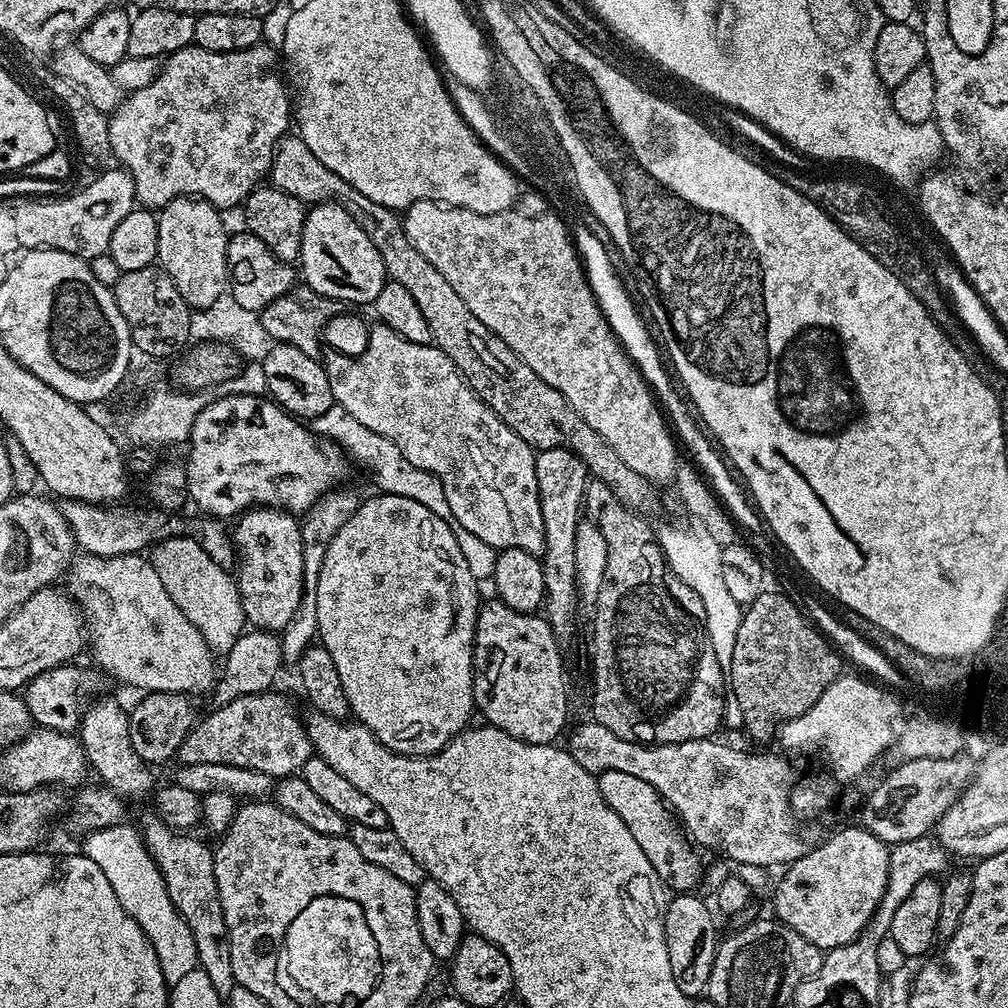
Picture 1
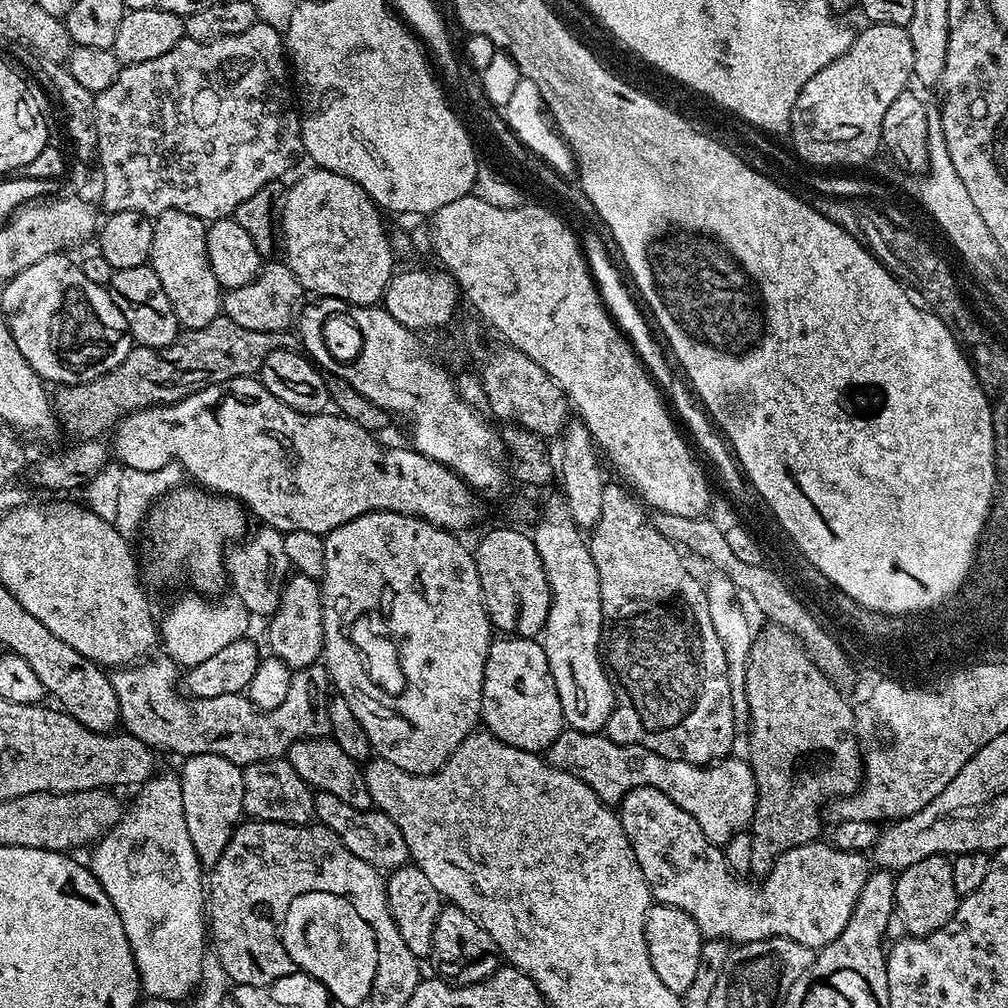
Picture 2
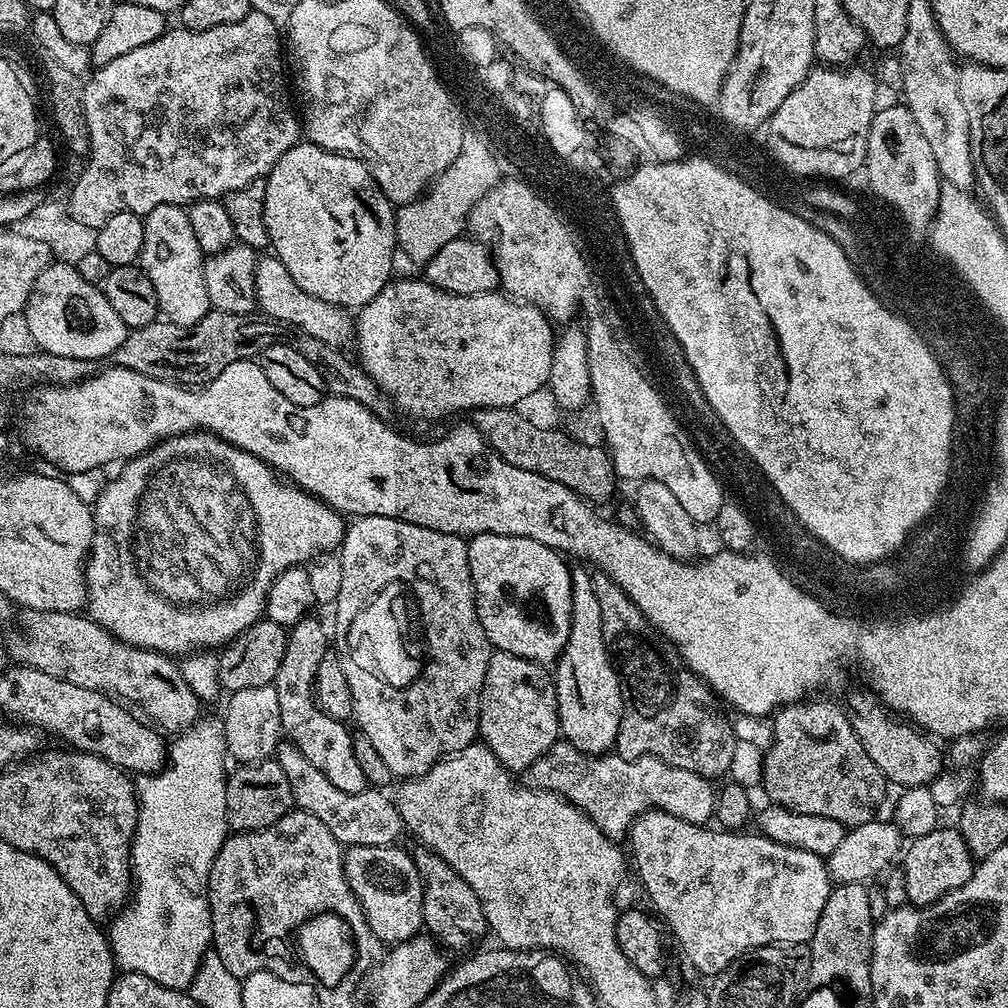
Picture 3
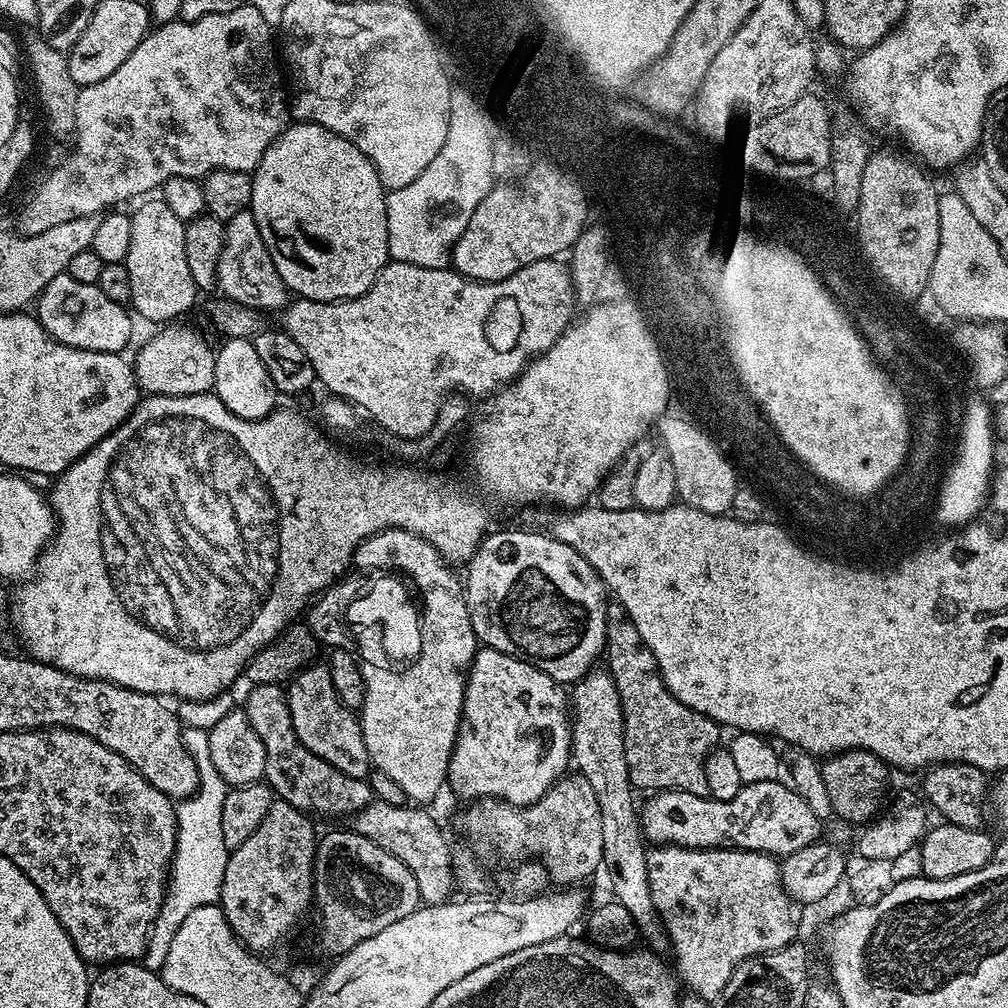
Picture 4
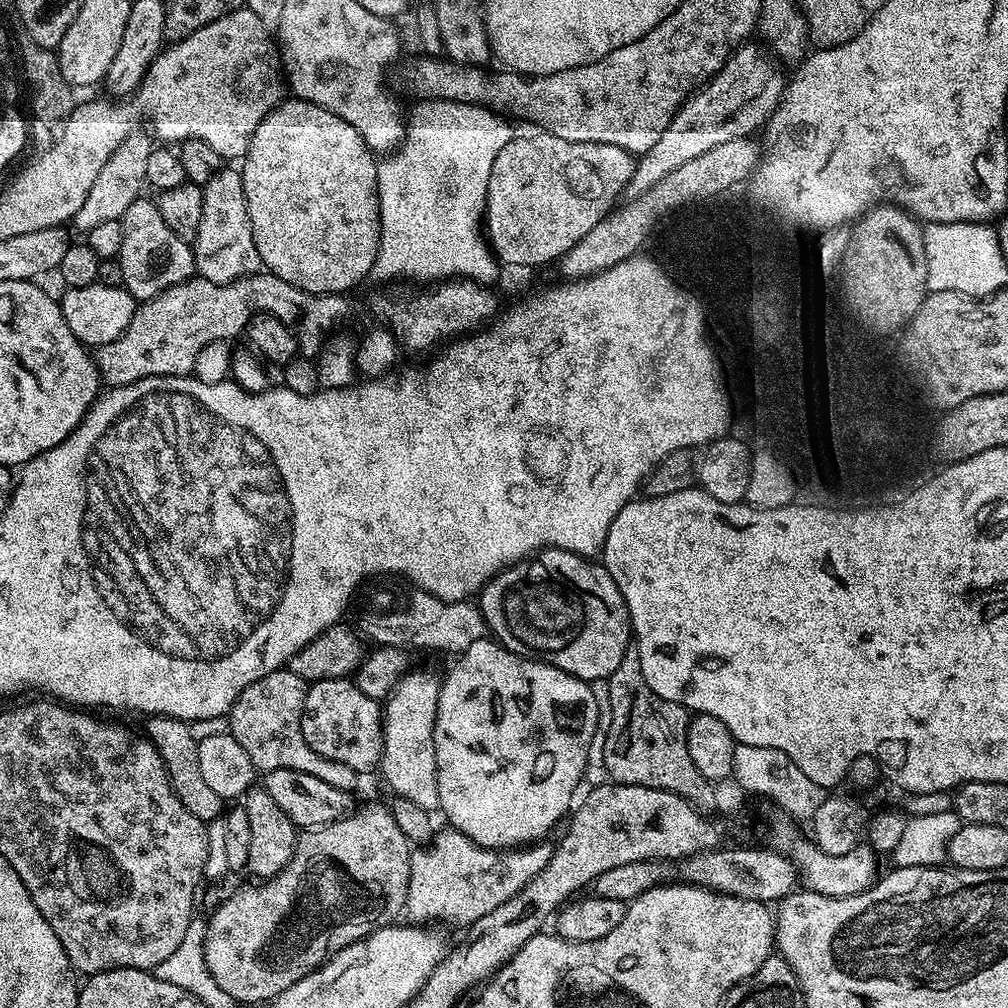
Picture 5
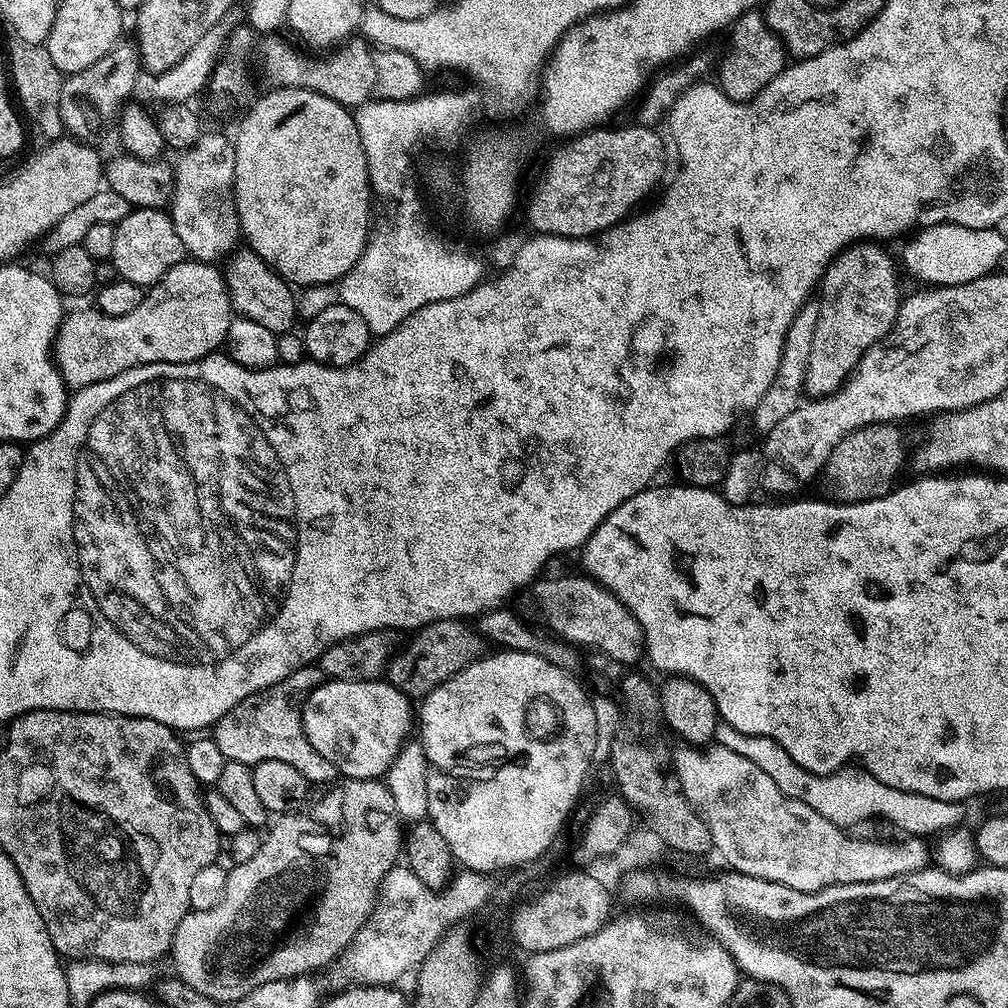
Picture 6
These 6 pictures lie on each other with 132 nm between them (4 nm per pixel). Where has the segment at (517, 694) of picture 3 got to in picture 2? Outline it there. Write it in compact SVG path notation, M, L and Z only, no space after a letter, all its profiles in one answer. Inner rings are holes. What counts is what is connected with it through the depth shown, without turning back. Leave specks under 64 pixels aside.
M504 634L499 638L493 639L488 657L486 658L486 670L484 671L484 681L482 682L482 710L480 711L482 724L487 731L493 736L497 736L502 742L506 742L510 746L514 746L518 750L526 750L527 752L543 753L554 742L554 738L558 738L558 734L563 732L566 725L564 715L562 714L562 702L558 702L558 690L554 686L554 678L550 674L550 662L546 658L546 650L543 643L539 639L529 638L526 636L518 636L515 634Z

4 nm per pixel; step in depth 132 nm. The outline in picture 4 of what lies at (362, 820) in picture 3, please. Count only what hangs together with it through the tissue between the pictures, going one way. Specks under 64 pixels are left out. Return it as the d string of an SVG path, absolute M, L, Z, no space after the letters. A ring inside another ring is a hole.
M258 684L247 690L248 697L242 704L242 710L248 715L250 726L254 726L254 734L258 734L258 738L262 738L262 746L266 746L263 779L279 799L305 814L329 812L332 816L340 815L344 818L351 817L352 813L372 803L374 793L368 780L350 778L350 774L342 774L342 770L330 766L330 762L306 750L298 734L294 734L288 693L281 685Z

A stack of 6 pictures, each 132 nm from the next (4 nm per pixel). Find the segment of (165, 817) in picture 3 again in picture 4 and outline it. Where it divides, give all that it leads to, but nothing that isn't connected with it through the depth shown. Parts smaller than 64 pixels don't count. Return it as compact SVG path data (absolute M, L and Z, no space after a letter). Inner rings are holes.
M183 729L184 744L196 760L200 785L195 796L176 804L176 853L172 856L172 867L168 887L164 893L164 904L156 923L152 925L152 935L148 937L148 948L143 954L144 967L159 970L166 962L166 950L178 934L178 926L186 922L190 910L203 904L219 904L222 894L222 878L226 874L226 862L230 851L222 842L222 806L229 792L229 785L214 770L210 762L210 738L202 729Z

